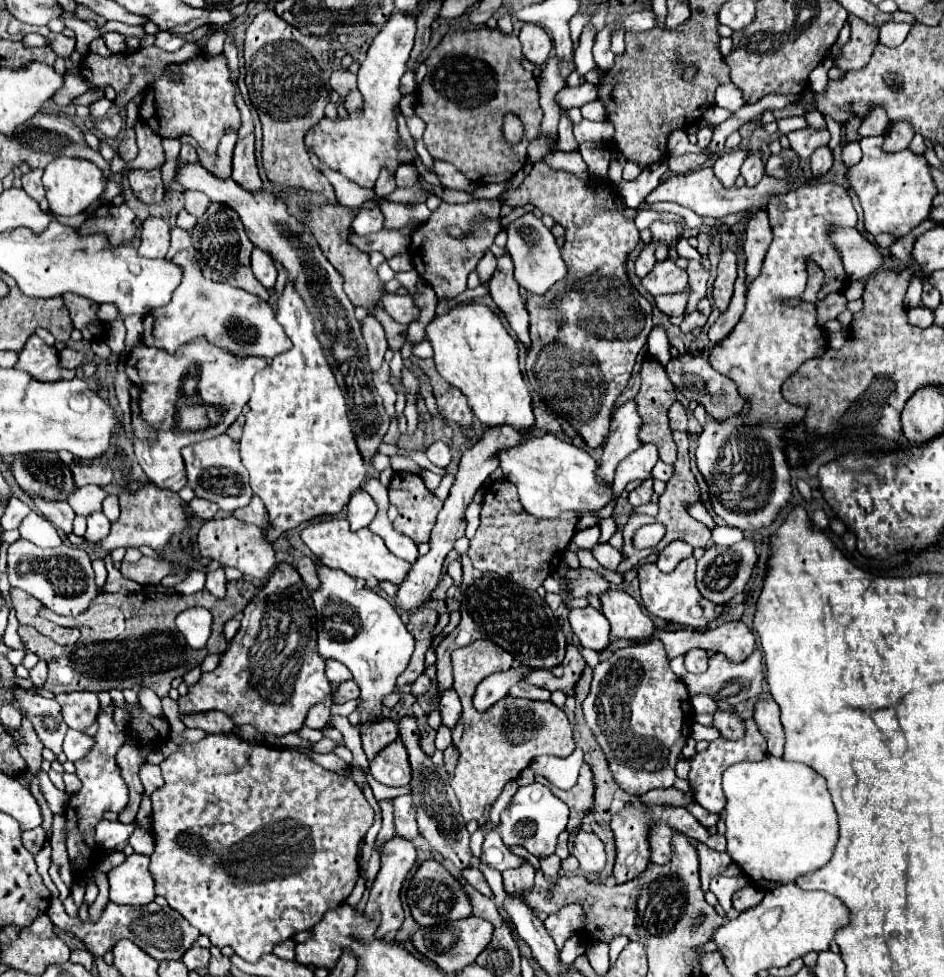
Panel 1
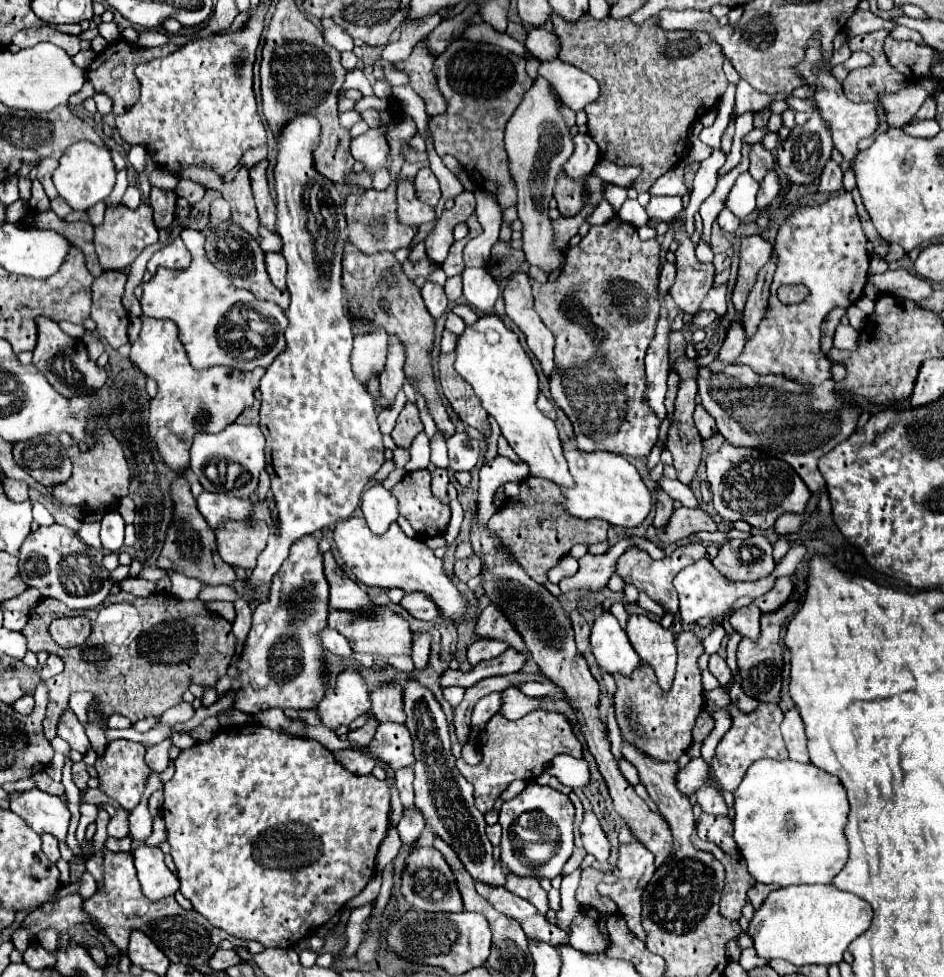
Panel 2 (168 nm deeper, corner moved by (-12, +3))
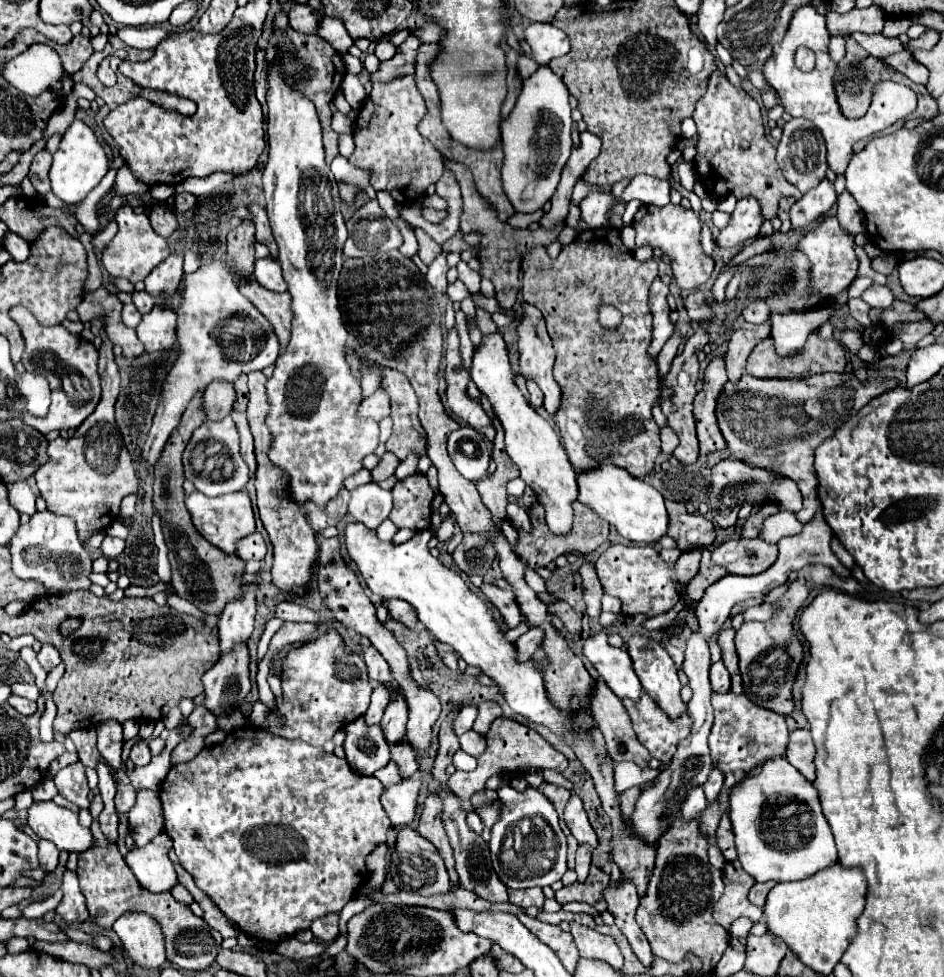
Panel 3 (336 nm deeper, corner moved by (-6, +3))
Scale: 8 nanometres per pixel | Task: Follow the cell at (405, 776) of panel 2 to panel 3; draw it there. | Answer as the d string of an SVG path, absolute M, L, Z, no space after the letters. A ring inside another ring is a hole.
M406 740L394 742L390 750L392 750L392 758L400 768L400 776L412 778L418 772L418 752Z

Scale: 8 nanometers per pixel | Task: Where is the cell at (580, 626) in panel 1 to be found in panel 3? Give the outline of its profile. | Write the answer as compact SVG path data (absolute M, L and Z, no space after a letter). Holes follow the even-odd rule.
M602 630L596 636L586 638L584 656L594 664L608 688L620 698L638 700L642 694L640 680L632 668L632 660L624 648L608 644L608 632Z

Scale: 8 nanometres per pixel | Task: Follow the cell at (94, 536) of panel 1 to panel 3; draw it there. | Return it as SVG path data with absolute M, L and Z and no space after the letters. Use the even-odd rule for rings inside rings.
M106 536L102 542L102 552L106 558L118 558L124 552L124 548L126 548L126 542L114 536Z

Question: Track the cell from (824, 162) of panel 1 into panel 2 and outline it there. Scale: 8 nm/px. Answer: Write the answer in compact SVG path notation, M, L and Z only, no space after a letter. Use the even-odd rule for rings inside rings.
M832 158L828 160L828 164L824 166L824 172L820 176L820 192L836 192L842 188L842 168L838 166L838 162L834 162Z

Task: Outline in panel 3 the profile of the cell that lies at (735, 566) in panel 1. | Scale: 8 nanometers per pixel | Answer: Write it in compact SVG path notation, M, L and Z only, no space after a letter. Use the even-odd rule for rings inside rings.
M762 538L754 540L726 540L712 550L712 560L724 566L730 574L762 574L778 558L776 544L768 544Z

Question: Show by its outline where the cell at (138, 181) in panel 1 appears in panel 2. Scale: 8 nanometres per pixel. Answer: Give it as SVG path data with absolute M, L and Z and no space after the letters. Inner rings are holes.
M152 188L152 192L150 192L150 206L154 210L154 224L156 224L156 228L168 228L174 222L176 198L178 196L176 196L174 190Z

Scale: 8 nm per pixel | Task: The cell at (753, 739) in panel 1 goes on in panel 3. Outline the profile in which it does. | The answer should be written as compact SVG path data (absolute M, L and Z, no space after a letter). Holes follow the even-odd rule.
M732 692L712 694L712 706L714 706L714 726L708 744L710 744L714 766L722 768L724 774L738 772L738 770L750 772L762 762L786 752L788 728L784 716L770 712L766 708L758 708L746 696L738 696Z

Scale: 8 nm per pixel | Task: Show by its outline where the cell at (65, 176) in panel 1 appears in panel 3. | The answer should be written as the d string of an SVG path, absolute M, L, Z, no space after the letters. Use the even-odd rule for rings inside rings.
M74 120L64 132L60 148L54 152L54 160L52 160L52 168L50 168L52 192L58 198L62 198L66 204L78 204L104 178L106 172L108 172L108 158L104 154L102 144L98 142L94 130L88 124L84 124L82 120Z

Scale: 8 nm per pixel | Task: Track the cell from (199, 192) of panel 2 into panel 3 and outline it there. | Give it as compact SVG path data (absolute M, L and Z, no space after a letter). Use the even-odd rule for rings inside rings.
M176 194L174 196L174 208L178 212L186 212L196 204L196 198L192 194Z

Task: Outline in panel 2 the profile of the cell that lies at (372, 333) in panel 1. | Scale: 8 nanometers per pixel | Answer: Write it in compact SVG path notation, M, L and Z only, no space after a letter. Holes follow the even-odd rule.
M388 336L388 356L386 356L384 370L380 372L382 400L376 404L378 410L394 402L394 396L402 388L404 380L406 380L406 374L404 374L404 344L396 336Z

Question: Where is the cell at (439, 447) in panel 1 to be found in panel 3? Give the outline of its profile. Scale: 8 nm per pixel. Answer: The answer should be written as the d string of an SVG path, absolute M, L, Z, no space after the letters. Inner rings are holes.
M462 426L448 438L448 456L456 470L470 482L480 482L488 476L492 450L486 438L472 426Z

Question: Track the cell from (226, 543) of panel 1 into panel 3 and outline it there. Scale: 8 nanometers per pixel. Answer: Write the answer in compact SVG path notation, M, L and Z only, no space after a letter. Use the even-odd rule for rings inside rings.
M260 532L250 534L250 536L246 536L246 538L242 538L238 542L238 556L244 562L248 562L248 560L264 560L266 552L268 552L266 550L266 542L264 542Z

